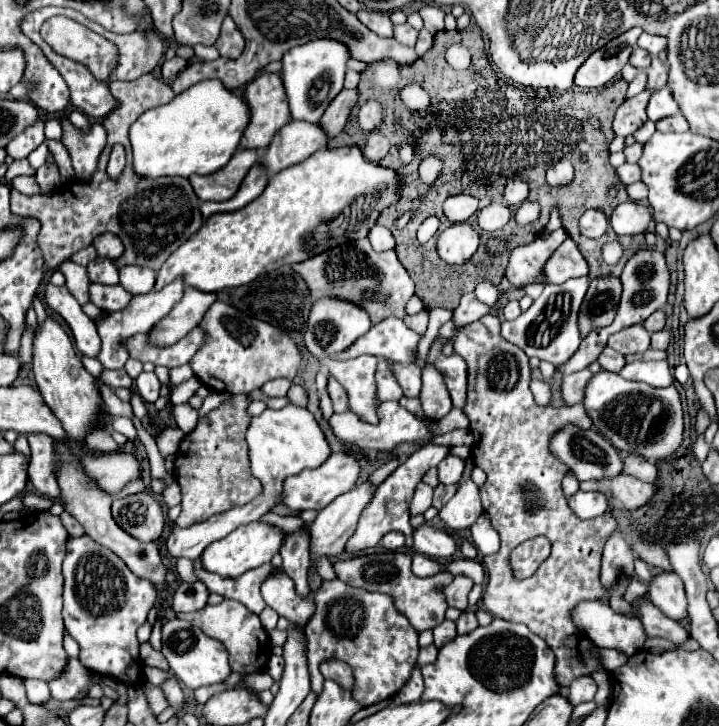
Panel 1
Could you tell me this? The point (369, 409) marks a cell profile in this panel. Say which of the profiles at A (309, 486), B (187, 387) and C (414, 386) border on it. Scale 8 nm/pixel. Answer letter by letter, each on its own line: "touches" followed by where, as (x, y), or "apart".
A: apart
B: apart
C: apart

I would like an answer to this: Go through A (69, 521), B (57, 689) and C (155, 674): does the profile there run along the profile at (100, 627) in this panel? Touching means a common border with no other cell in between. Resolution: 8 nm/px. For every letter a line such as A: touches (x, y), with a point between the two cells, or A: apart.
A: touches (77, 536)
B: touches (84, 665)
C: touches (143, 673)

